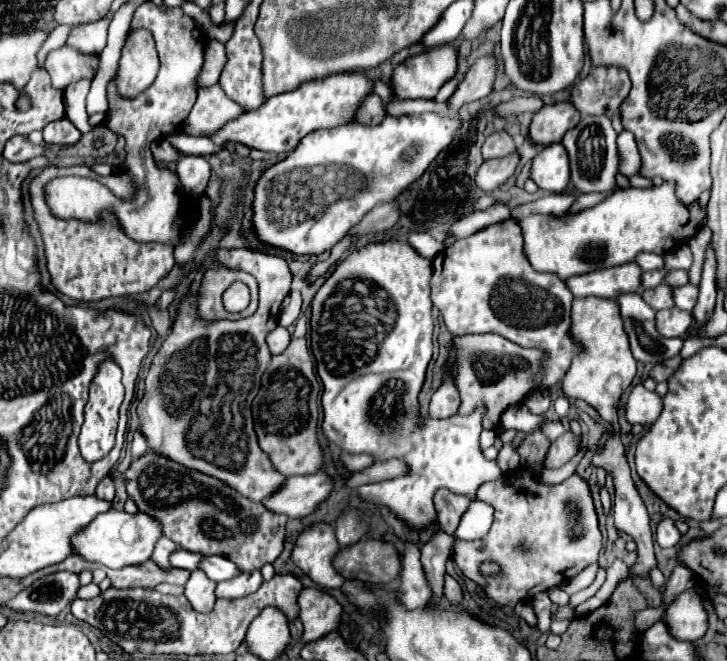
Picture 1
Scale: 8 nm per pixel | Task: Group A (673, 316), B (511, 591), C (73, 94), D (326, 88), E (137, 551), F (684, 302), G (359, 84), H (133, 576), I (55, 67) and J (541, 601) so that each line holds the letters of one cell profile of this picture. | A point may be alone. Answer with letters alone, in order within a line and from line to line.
A
B
C
D G
E
F
H
I
J

